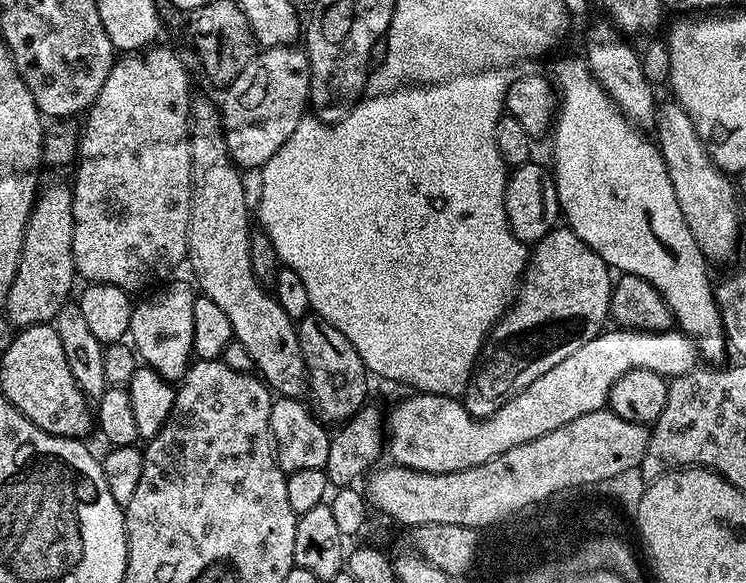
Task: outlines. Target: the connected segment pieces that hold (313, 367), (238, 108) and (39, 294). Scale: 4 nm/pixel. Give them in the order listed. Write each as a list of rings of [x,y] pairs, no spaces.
[[[309,314],[300,319],[296,336],[300,339],[302,358],[308,371],[306,396],[310,401],[311,411],[321,421],[333,424],[332,426],[339,425],[366,403],[364,395],[368,392],[369,377],[362,358],[358,358],[358,350],[350,346],[350,338],[346,338],[342,330],[330,326],[330,322],[326,322],[326,318],[321,316]]]
[[[285,46],[282,48],[266,48],[257,51],[256,57],[234,78],[234,82],[228,85],[223,93],[222,115],[224,118],[224,133],[226,134],[226,146],[228,153],[232,156],[233,164],[241,169],[256,168],[263,169],[264,163],[270,159],[294,134],[294,126],[306,114],[309,107],[308,91],[310,90],[310,62],[307,51],[300,46]]]
[[[67,183],[46,184],[36,193],[28,225],[24,228],[18,270],[14,274],[6,302],[2,305],[3,315],[17,329],[29,328],[32,324],[52,324],[58,310],[69,303],[72,279],[78,276],[72,249],[74,202],[71,187]]]

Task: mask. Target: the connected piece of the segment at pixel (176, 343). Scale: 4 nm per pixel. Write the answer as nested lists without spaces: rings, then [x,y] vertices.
[[[178,280],[155,289],[146,300],[133,307],[129,339],[139,359],[164,379],[181,379],[189,367],[193,350],[193,318],[196,297],[193,285]]]

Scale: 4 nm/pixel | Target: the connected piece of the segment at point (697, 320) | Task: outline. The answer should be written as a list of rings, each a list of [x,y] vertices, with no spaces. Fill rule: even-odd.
[[[583,59],[558,61],[554,84],[559,92],[558,107],[550,129],[550,171],[556,183],[563,223],[578,234],[578,238],[582,238],[582,242],[598,254],[598,258],[605,260],[609,269],[648,280],[672,313],[675,327],[695,344],[699,359],[712,366],[723,365],[726,341],[714,284],[708,281],[710,264],[698,242],[694,242],[694,234],[690,234],[690,226],[686,226],[682,210],[678,210],[678,198],[674,195],[674,186],[659,147],[649,137],[648,141],[640,133],[643,131],[621,114],[618,106],[608,97],[608,92],[602,90],[599,82],[592,77],[592,71]]]

